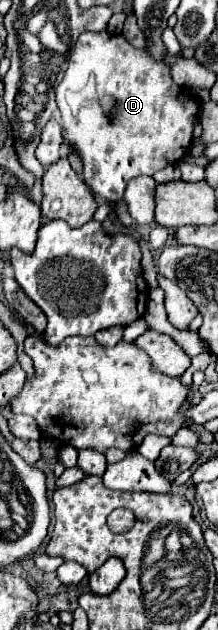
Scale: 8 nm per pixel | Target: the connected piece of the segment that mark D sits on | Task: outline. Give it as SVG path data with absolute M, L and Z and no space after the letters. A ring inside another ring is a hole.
M84 32L74 44L64 80L56 90L56 102L64 124L64 144L82 158L84 182L110 202L124 196L128 180L136 176L154 176L158 170L180 162L192 146L192 132L198 124L200 100L174 84L166 64L156 62L148 50L134 48L122 34Z

